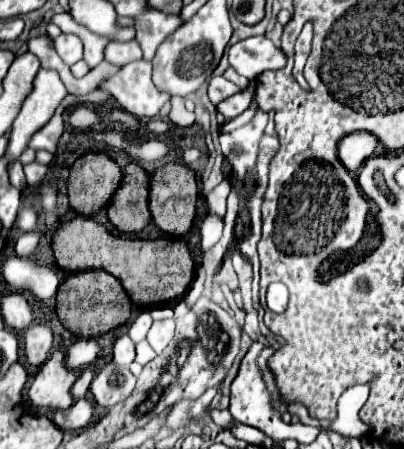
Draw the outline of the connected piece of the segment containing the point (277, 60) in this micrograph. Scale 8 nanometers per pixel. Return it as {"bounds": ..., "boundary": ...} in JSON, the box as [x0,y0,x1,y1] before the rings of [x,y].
{"bounds":[229,36,287,80],"boundary":[[[253,36],[239,40],[229,48],[229,64],[237,74],[255,80],[265,70],[279,70],[287,62],[287,56],[267,36]]]}

